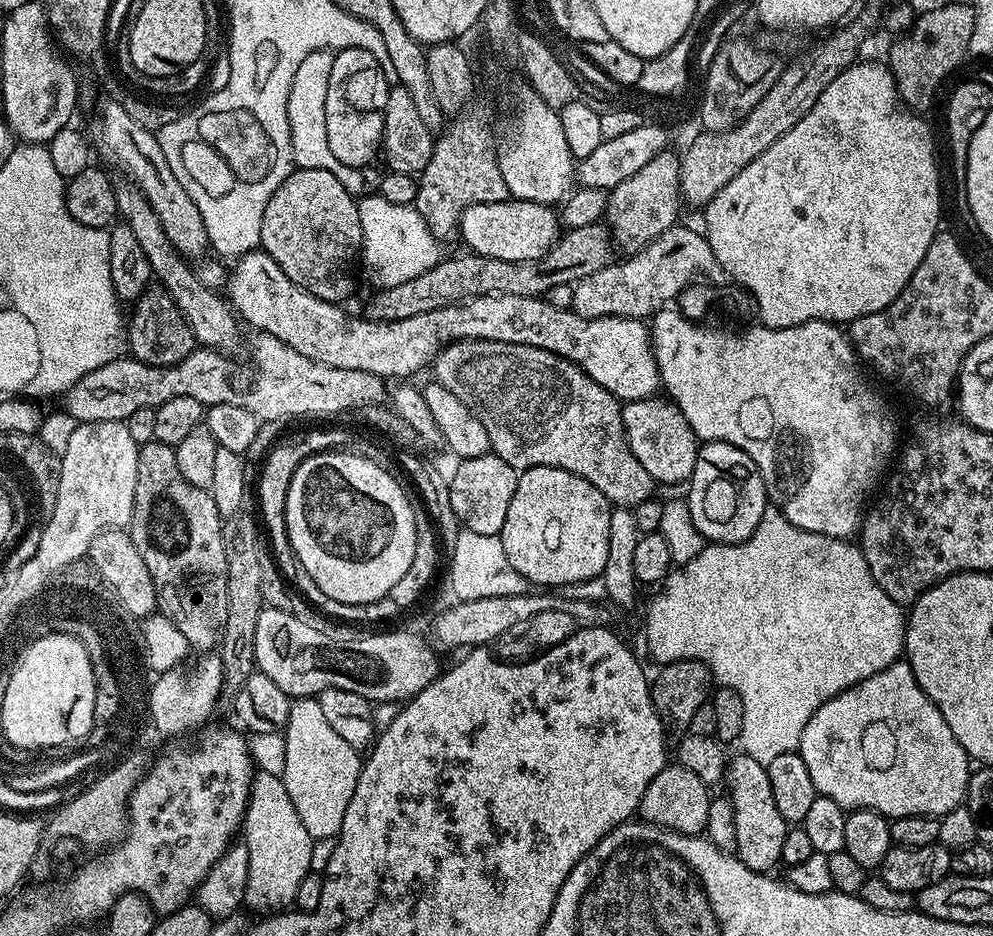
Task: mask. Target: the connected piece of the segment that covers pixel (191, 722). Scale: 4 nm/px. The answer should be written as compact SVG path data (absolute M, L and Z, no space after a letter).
M204 654L200 661L192 668L192 676L183 680L179 671L161 673L157 680L147 689L148 712L152 715L152 724L160 732L174 736L178 732L190 728L199 729L207 725L216 708L216 703L221 703L224 691L224 667L219 655Z

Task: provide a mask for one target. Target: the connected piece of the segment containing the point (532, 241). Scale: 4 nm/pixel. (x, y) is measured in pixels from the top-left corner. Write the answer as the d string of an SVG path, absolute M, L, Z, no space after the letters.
M507 199L502 202L475 204L460 215L458 236L461 236L473 253L506 262L542 259L555 246L562 228L555 207L525 200Z

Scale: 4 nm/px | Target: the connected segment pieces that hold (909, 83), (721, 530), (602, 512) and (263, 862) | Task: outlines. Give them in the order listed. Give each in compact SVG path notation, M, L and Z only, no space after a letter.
M966 2L960 4L944 4L941 8L932 8L929 12L921 11L917 15L912 28L895 41L896 45L888 52L886 63L892 71L896 89L900 99L917 114L927 113L927 108L936 100L936 91L940 83L963 62L969 55L970 34L974 34L974 10Z
M709 440L697 447L694 474L687 481L687 488L690 518L705 541L713 544L740 544L750 539L758 522L762 522L762 514L770 507L768 489L754 458L738 446L730 446L730 442Z
M526 468L519 478L499 535L510 566L532 586L561 586L601 575L606 566L606 550L610 550L613 505L608 499L586 478L561 468Z
M257 771L253 775L251 794L242 825L242 843L246 846L250 856L244 904L252 907L254 911L260 912L256 914L275 914L281 910L291 909L296 902L298 885L301 884L302 878L306 878L306 874L313 871L314 868L314 864L312 864L314 839L306 832L302 818L294 810L294 805L281 777L261 771Z

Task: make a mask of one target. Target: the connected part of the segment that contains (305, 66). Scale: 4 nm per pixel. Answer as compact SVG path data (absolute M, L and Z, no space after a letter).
M331 51L315 52L302 61L298 71L294 73L294 82L290 82L290 98L286 102L286 114L290 122L290 146L292 147L292 163L296 168L309 168L310 170L330 170L342 186L354 197L363 197L362 194L368 188L368 180L365 173L354 166L346 166L346 162L338 162L330 150L330 141L326 139L326 90L330 86L330 66L334 66L334 55Z

